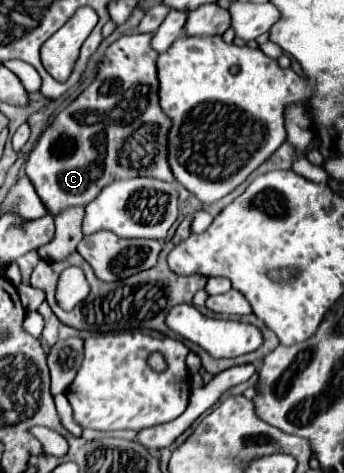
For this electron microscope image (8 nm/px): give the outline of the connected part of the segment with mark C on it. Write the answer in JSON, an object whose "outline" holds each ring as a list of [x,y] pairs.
{"outline":[[[132,33],[132,35],[124,35],[120,39],[116,39],[108,49],[106,49],[106,55],[100,63],[100,71],[96,75],[96,79],[68,105],[64,107],[60,113],[54,115],[52,123],[44,129],[42,137],[38,139],[38,143],[34,145],[34,149],[30,151],[28,155],[28,161],[26,161],[26,175],[30,177],[36,193],[40,195],[40,199],[44,199],[44,205],[48,207],[48,211],[52,215],[60,213],[62,209],[68,209],[68,207],[84,207],[88,205],[88,201],[92,201],[92,197],[96,197],[96,193],[100,193],[100,189],[104,189],[104,185],[108,185],[112,179],[120,179],[120,177],[156,177],[156,179],[162,179],[162,181],[174,181],[172,177],[172,171],[168,171],[168,161],[164,157],[166,153],[166,133],[170,129],[170,123],[168,123],[168,117],[164,117],[164,113],[160,113],[160,105],[158,105],[158,81],[156,81],[156,57],[158,53],[150,47],[150,37],[152,35],[142,35],[142,33]]]}

